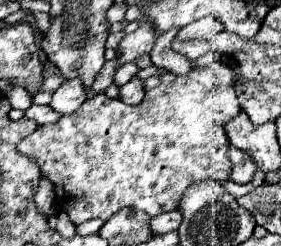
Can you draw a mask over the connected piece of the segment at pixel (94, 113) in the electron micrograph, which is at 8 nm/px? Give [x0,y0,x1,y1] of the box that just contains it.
[17,62,241,224]

